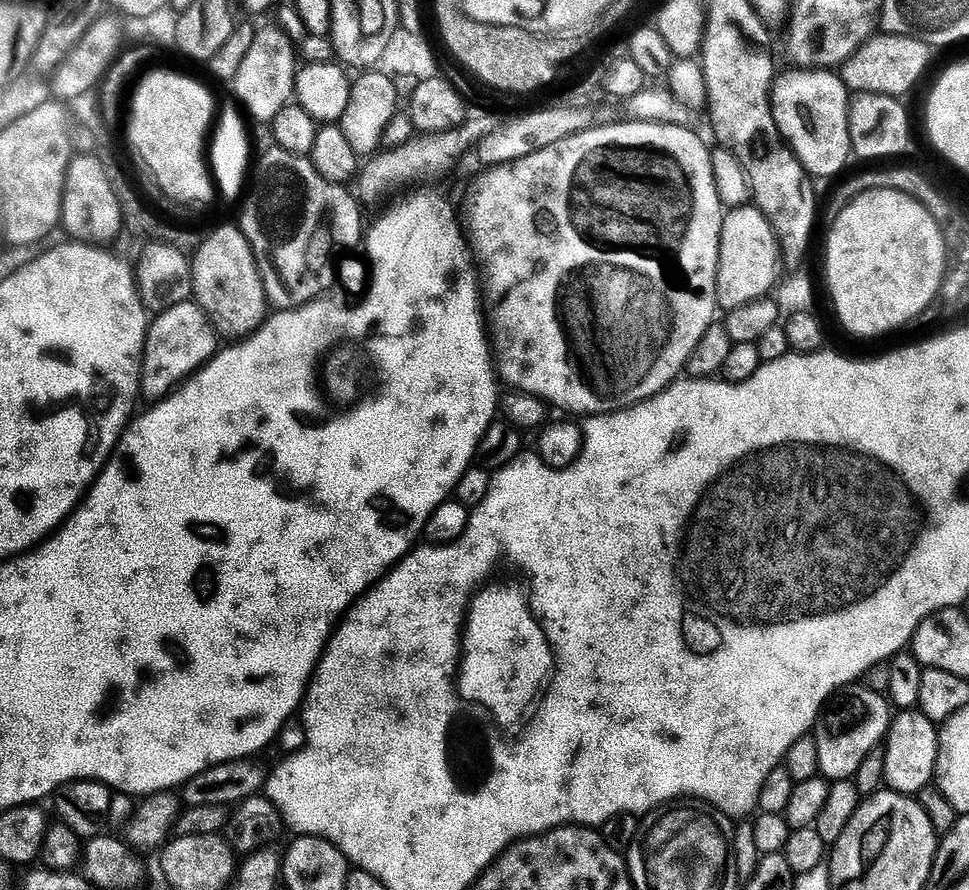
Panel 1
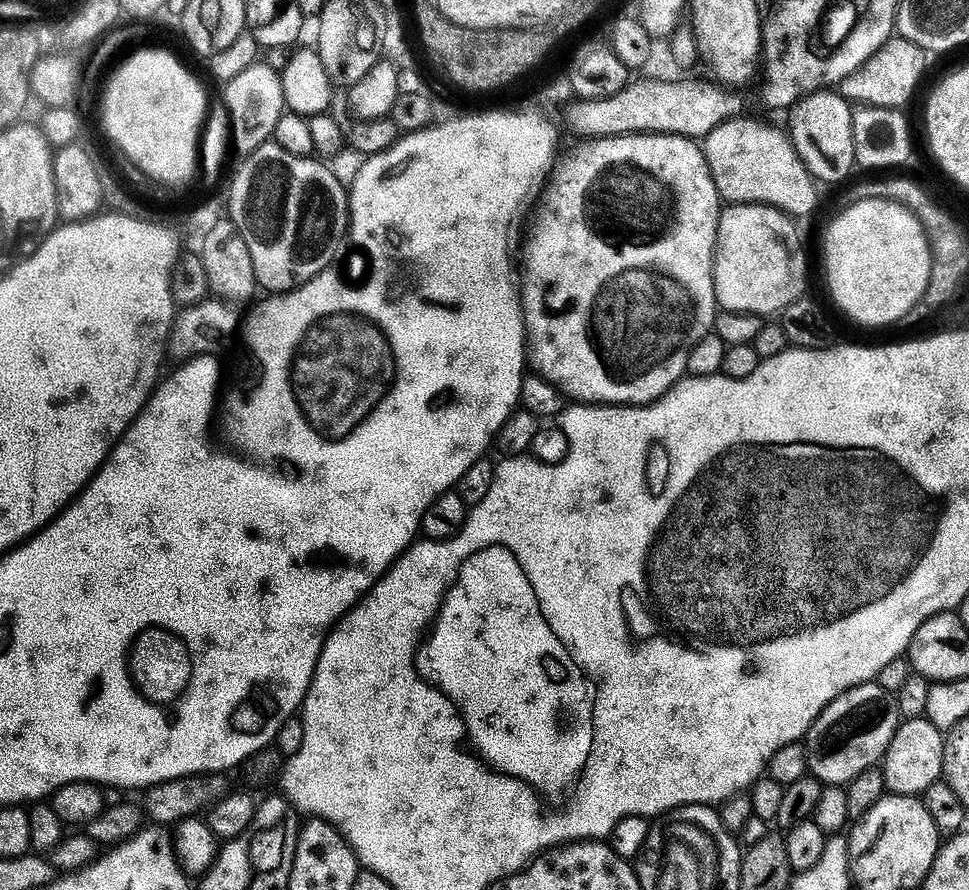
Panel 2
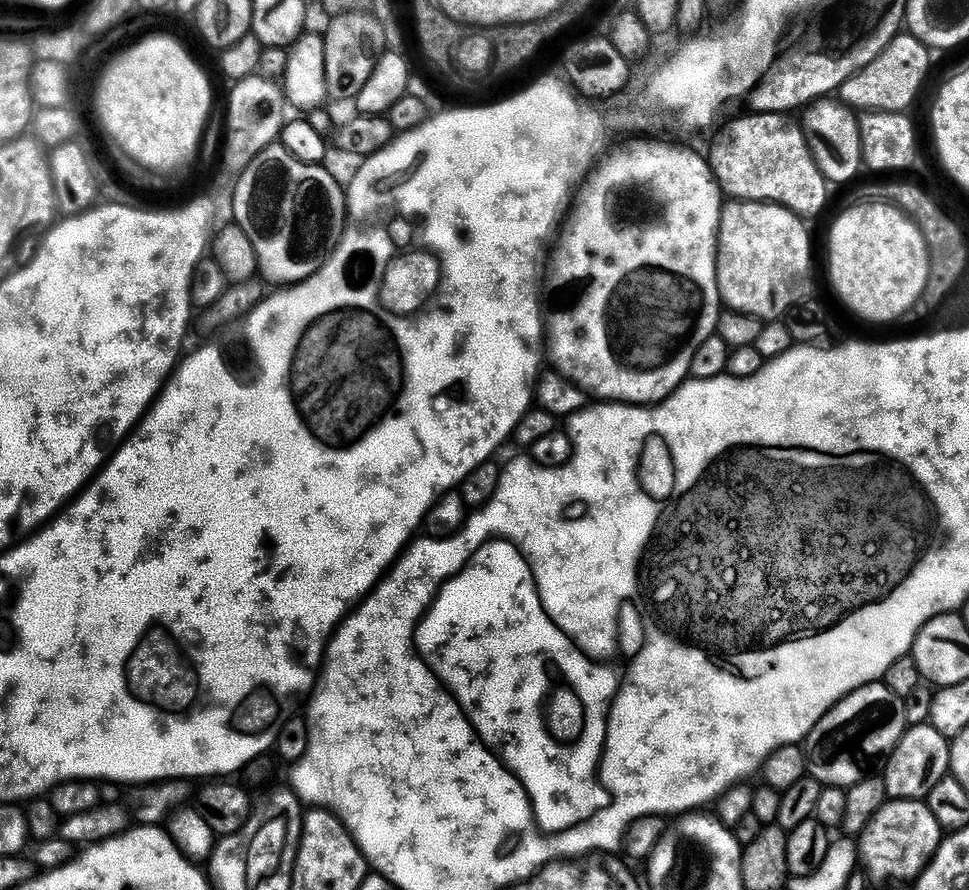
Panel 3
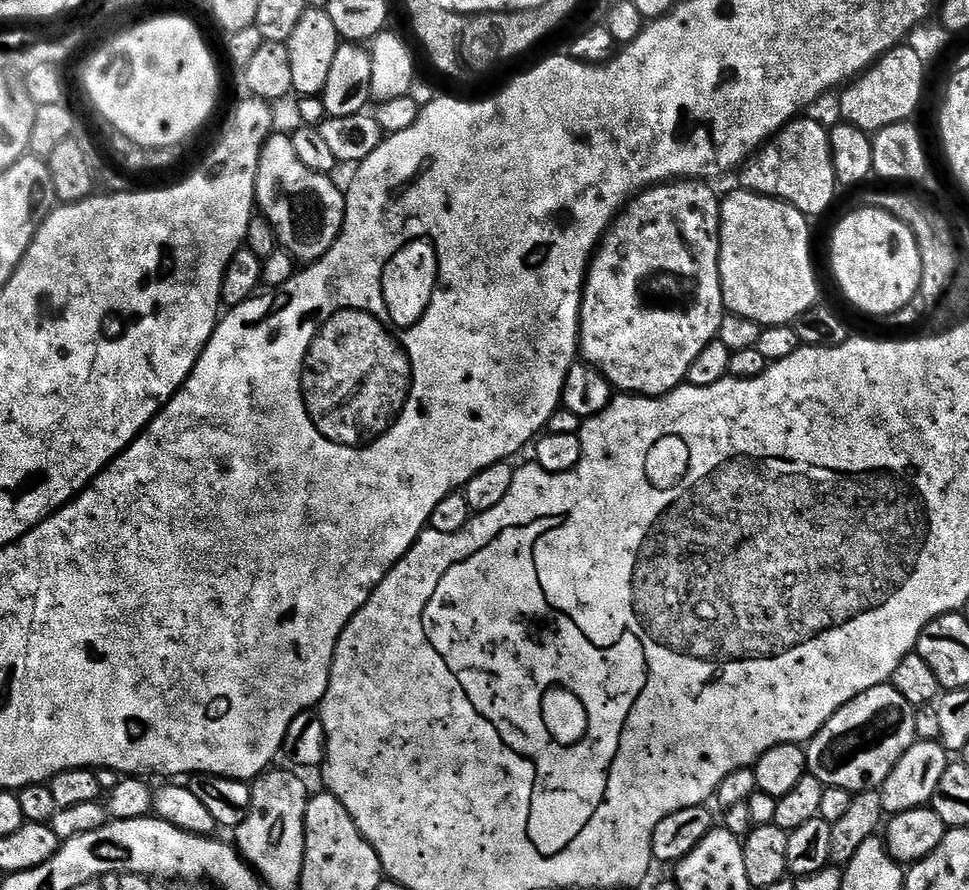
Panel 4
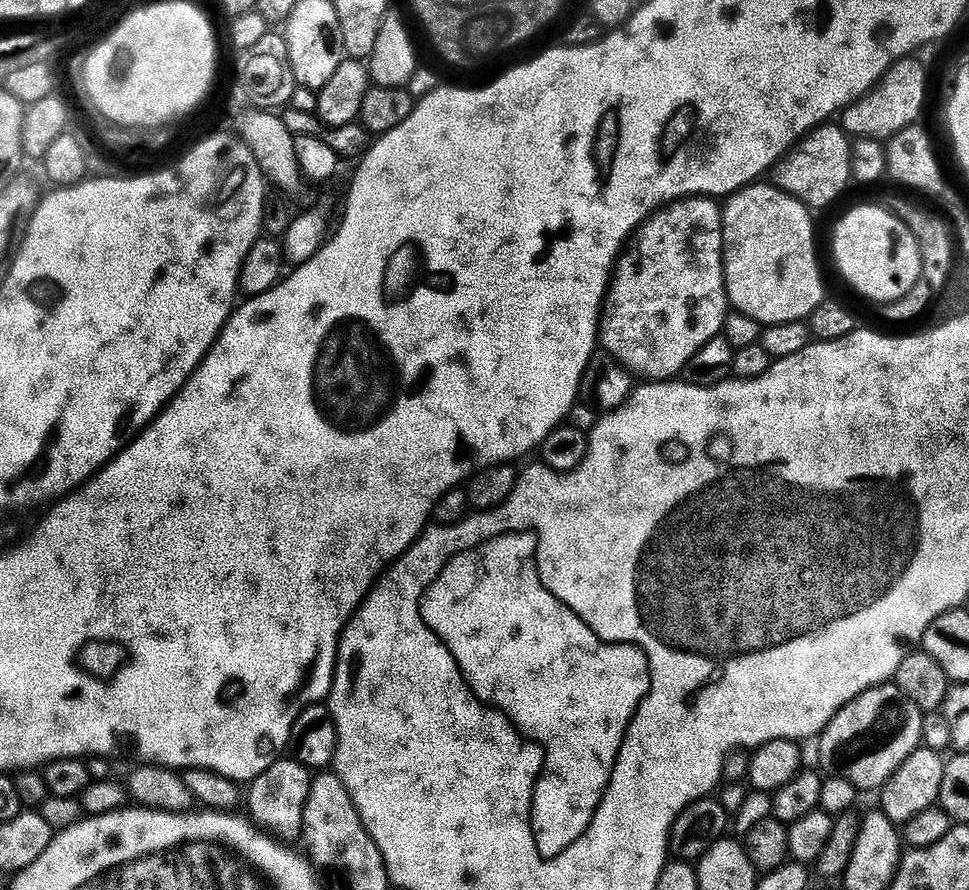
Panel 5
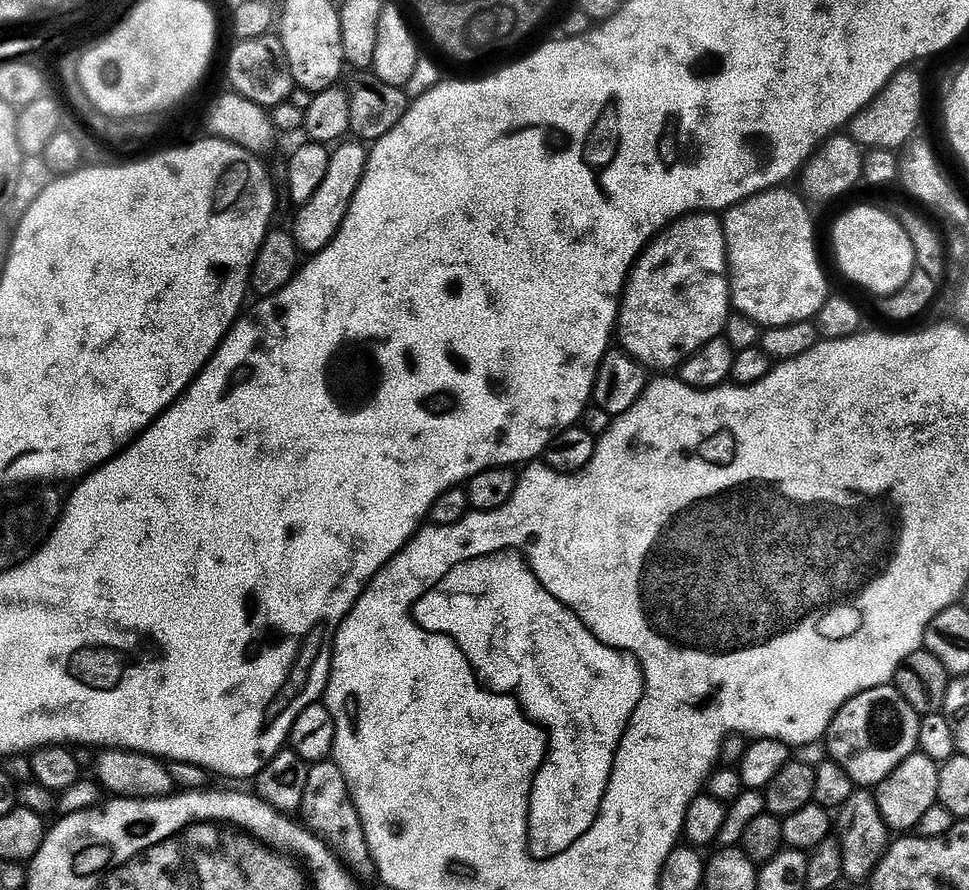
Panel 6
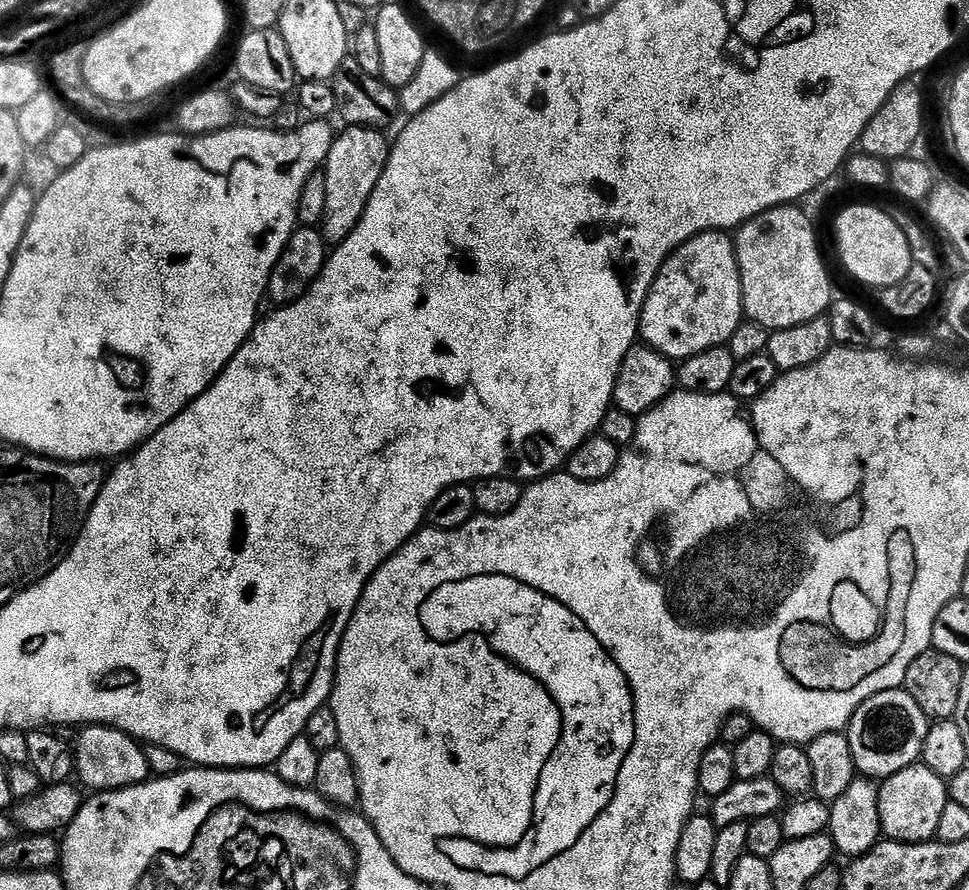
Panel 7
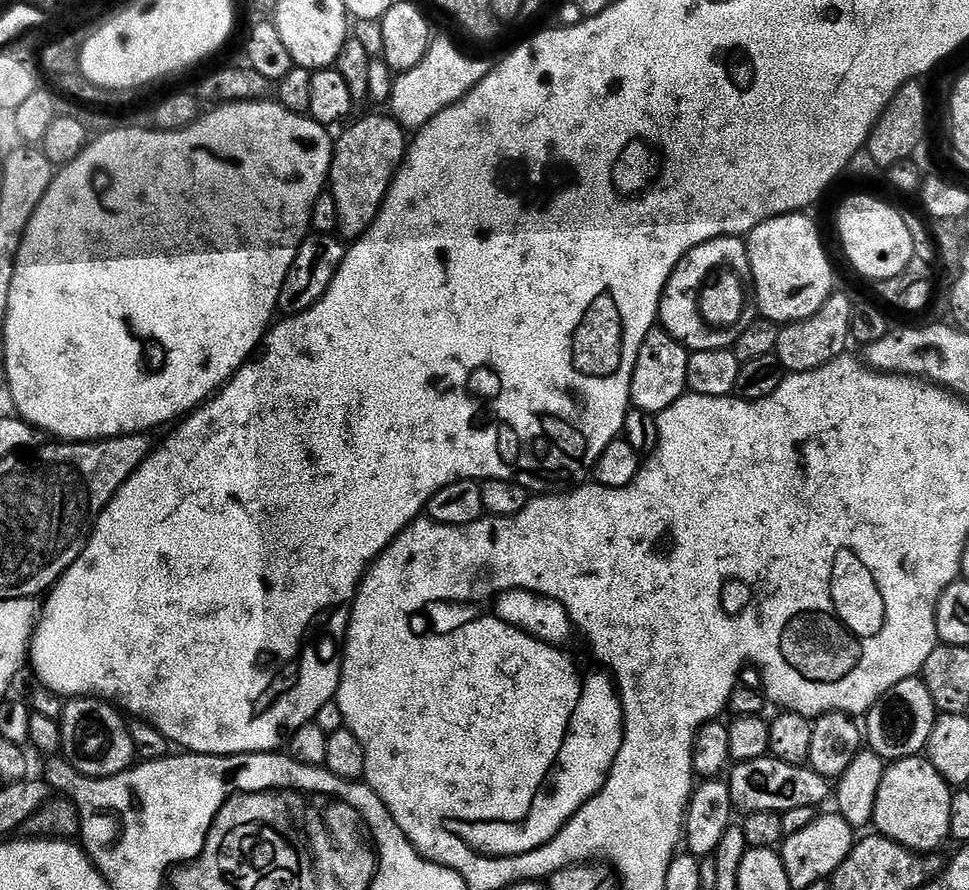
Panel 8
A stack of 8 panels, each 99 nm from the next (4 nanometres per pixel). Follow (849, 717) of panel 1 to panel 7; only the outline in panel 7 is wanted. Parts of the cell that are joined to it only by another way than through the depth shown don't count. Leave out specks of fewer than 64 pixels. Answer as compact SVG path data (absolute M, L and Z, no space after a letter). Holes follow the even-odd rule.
M907 687L882 690L852 715L846 729L850 748L854 754L857 773L868 778L887 778L898 774L898 770L909 768L924 755L924 743L930 727L930 717L917 702Z

